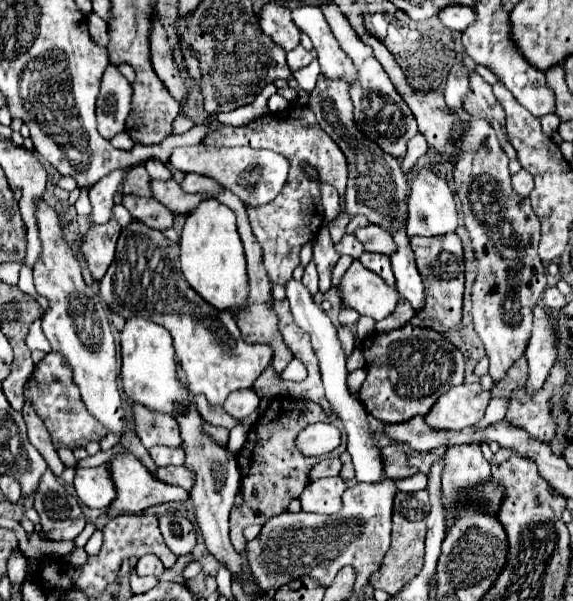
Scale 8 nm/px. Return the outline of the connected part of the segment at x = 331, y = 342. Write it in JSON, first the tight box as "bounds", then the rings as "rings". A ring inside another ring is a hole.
{"bounds":[286,279,384,483],"rings":[[[290,279],[286,283],[286,299],[290,301],[290,309],[292,309],[296,325],[310,335],[312,349],[316,351],[316,357],[318,357],[318,367],[320,367],[320,373],[322,373],[322,381],[324,381],[324,389],[326,389],[326,399],[330,403],[330,409],[338,415],[338,419],[342,419],[344,429],[348,433],[348,453],[352,455],[352,463],[354,463],[354,469],[356,469],[356,479],[364,481],[364,483],[378,483],[378,481],[382,481],[384,475],[382,475],[380,449],[378,449],[376,439],[372,437],[372,431],[368,427],[368,411],[348,391],[346,355],[344,355],[344,349],[340,345],[336,327],[332,325],[328,315],[314,303],[314,299],[308,293],[308,289],[300,281]]]}

